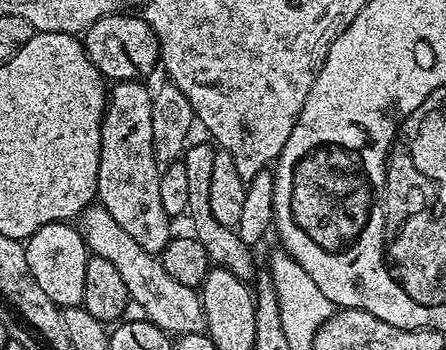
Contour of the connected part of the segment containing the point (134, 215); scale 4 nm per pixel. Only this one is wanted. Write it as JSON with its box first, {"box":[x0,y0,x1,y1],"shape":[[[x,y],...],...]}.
{"box":[96,80,174,254],"shape":[[[121,80],[111,85],[100,127],[96,196],[99,207],[105,208],[142,250],[159,254],[172,239],[174,229],[158,191],[162,168],[155,156],[154,126],[150,122],[153,93],[148,86],[138,80]]]}

